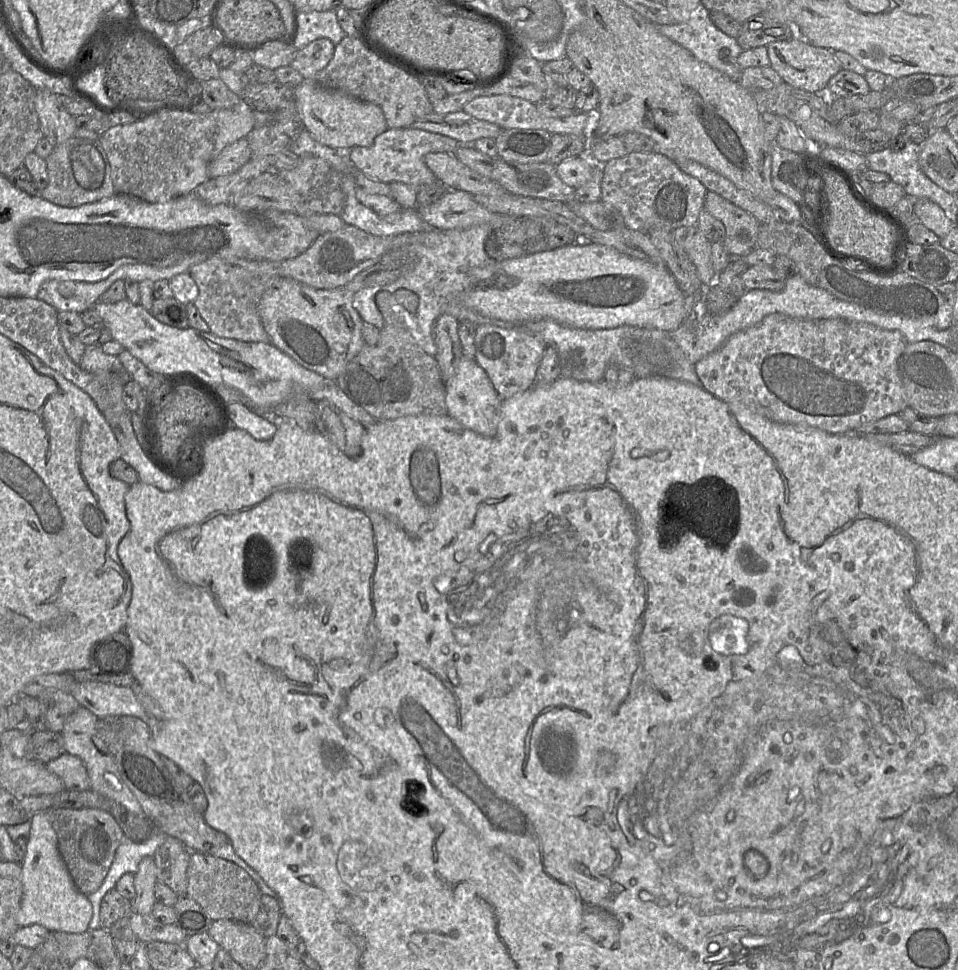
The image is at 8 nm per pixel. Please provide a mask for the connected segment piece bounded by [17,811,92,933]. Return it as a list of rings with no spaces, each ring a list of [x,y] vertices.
[[[41,811],[31,818],[25,859],[22,862],[23,896],[17,915],[19,927],[39,924],[49,931],[81,933],[89,929],[92,904],[75,886],[58,848],[57,834],[49,821],[48,812]]]

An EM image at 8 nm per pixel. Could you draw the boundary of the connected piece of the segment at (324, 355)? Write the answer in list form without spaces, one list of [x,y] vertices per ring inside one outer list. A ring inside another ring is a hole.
[[[399,248],[339,288],[315,288],[290,277],[273,279],[262,294],[258,307],[270,342],[302,367],[336,381],[366,344],[362,334],[364,320],[353,306],[355,293],[365,287],[395,281],[413,270],[416,264],[415,251]]]

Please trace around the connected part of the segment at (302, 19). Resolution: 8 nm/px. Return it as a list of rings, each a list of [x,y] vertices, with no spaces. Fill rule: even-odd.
[[[335,11],[300,12],[293,45],[299,50],[319,38],[329,39],[337,45],[345,36]]]

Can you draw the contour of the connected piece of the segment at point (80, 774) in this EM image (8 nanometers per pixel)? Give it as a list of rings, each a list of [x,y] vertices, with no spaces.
[[[67,752],[46,763],[46,768],[62,779],[65,789],[74,791],[91,790],[91,781],[83,761]]]

